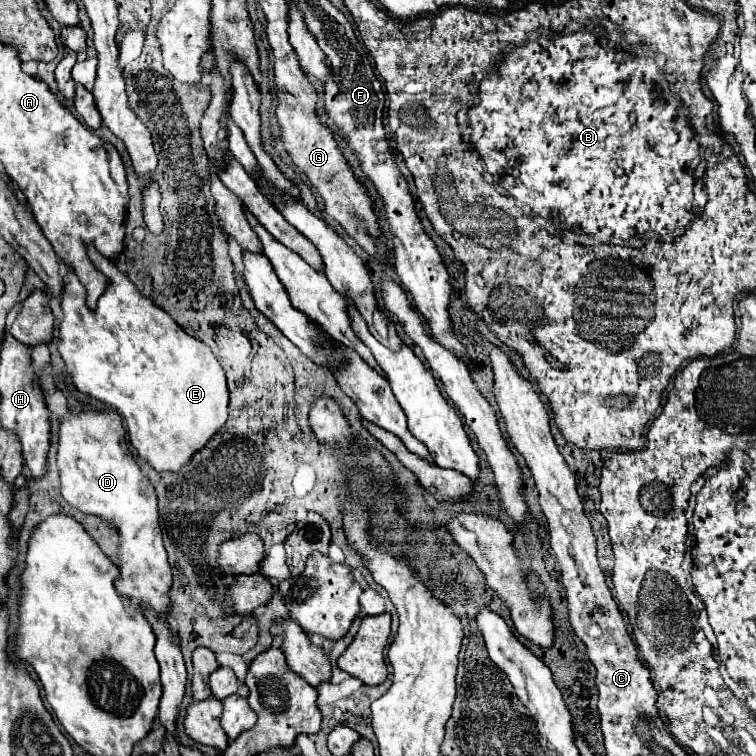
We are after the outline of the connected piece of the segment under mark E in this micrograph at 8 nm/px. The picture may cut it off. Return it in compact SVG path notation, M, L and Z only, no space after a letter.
M89 246L89 258L91 258L91 262L95 264L95 268L101 272L101 274L105 274L107 276L107 280L109 280L109 286L105 288L105 292L101 294L101 298L99 298L99 304L97 304L97 308L95 310L89 310L87 308L87 304L85 304L85 288L79 284L79 280L75 278L75 272L69 268L69 266L65 266L65 276L63 276L63 292L61 292L61 310L63 310L63 320L61 320L61 324L59 324L59 354L61 354L61 358L63 358L63 362L65 362L65 366L67 366L67 372L71 374L71 380L73 380L73 386L79 390L79 392L83 392L83 394L89 394L89 396L93 396L93 398L97 398L97 400L101 400L101 402L105 402L105 404L109 404L125 422L127 422L127 428L129 428L129 440L131 440L131 444L133 444L133 448L137 450L137 454L139 454L139 458L141 460L145 460L149 466L153 466L155 470L177 470L177 468L181 468L185 462L189 462L189 458L191 458L191 454L193 454L193 450L199 450L201 446L205 446L205 442L225 424L225 420L227 420L227 404L229 404L229 392L227 392L227 384L225 384L225 374L223 374L223 368L219 366L219 362L217 362L217 358L213 356L213 352L211 352L211 348L207 346L207 344L201 344L201 340L197 340L197 338L193 338L193 336L189 336L189 334L185 334L183 332L183 328L165 312L165 310L161 310L159 306L155 306L149 298L145 298L145 296L141 296L139 294L139 290L135 288L135 284L107 258L107 256L103 256L103 254L99 254L97 250L95 250L95 246Z

